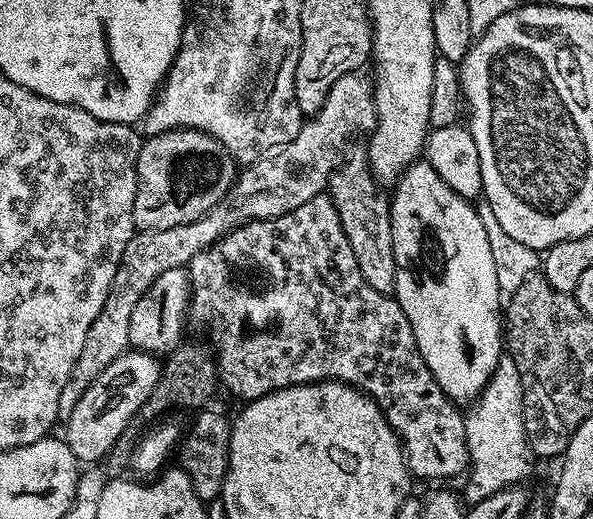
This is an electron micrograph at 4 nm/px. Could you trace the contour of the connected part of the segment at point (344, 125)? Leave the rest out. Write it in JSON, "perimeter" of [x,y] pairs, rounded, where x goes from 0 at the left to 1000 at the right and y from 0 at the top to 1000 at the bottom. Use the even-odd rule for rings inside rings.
{"perimeter":[[[600,139],[573,146],[572,154],[560,162],[558,173],[551,179],[550,197],[538,208],[528,225],[516,225],[508,237],[504,262],[497,262],[494,274],[484,276],[472,289],[455,295],[435,312],[422,312],[401,333],[379,382],[356,401],[352,412],[344,412],[336,424],[322,424],[322,432],[302,432],[295,439],[275,439],[273,443],[239,443],[226,449],[224,461],[214,470],[214,478],[204,495],[201,516],[194,524],[194,539],[187,539],[187,555],[180,563],[180,578],[174,578],[174,593],[167,593],[167,609],[160,609],[160,624],[147,632],[147,655],[140,655],[140,678],[133,678],[133,694],[126,694],[126,709],[120,709],[120,724],[113,740],[106,740],[106,755],[99,763],[98,807],[113,809],[120,794],[126,794],[126,782],[133,778],[147,748],[167,732],[167,717],[180,709],[201,684],[219,672],[218,642],[221,640],[221,607],[228,603],[228,586],[241,578],[248,555],[275,532],[288,516],[317,514],[319,505],[336,486],[366,472],[373,461],[381,459],[400,435],[411,428],[428,428],[430,424],[450,424],[452,420],[469,420],[497,401],[504,393],[518,393],[533,374],[543,372],[553,360],[555,343],[575,318],[583,303],[585,287],[582,279],[609,256],[621,262],[636,245],[636,218],[632,216],[632,193],[629,191],[629,160],[621,148],[614,150],[614,141]]]}

